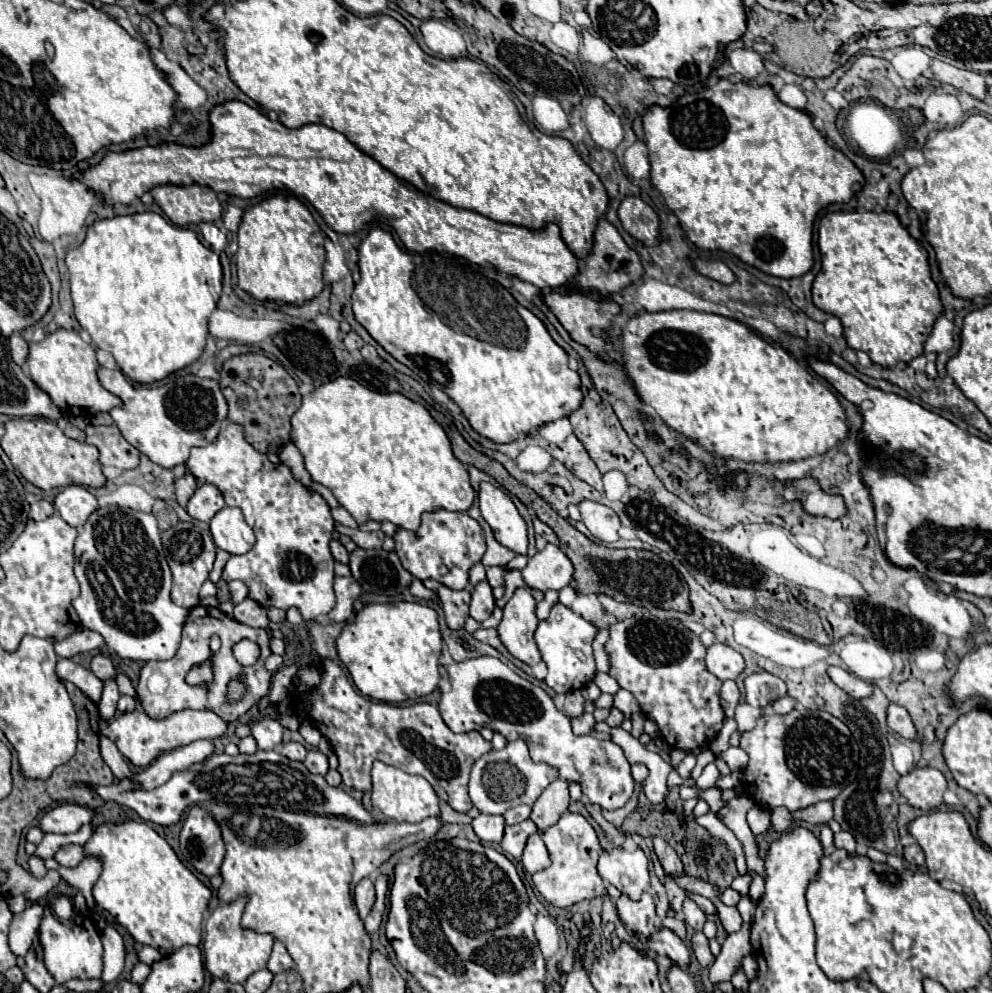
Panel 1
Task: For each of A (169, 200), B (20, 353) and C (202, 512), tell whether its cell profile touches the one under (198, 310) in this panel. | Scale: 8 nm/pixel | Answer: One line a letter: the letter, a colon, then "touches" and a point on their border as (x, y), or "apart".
A: touches (175, 224)
B: apart
C: apart

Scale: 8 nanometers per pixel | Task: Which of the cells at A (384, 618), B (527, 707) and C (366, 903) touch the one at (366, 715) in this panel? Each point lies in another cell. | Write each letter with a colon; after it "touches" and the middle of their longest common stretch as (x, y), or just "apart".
A: touches (371, 697)
B: touches (449, 726)
C: apart

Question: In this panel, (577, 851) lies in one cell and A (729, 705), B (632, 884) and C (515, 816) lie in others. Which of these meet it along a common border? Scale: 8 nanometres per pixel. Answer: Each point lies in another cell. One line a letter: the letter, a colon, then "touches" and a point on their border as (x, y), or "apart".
A: apart
B: touches (596, 866)
C: apart

